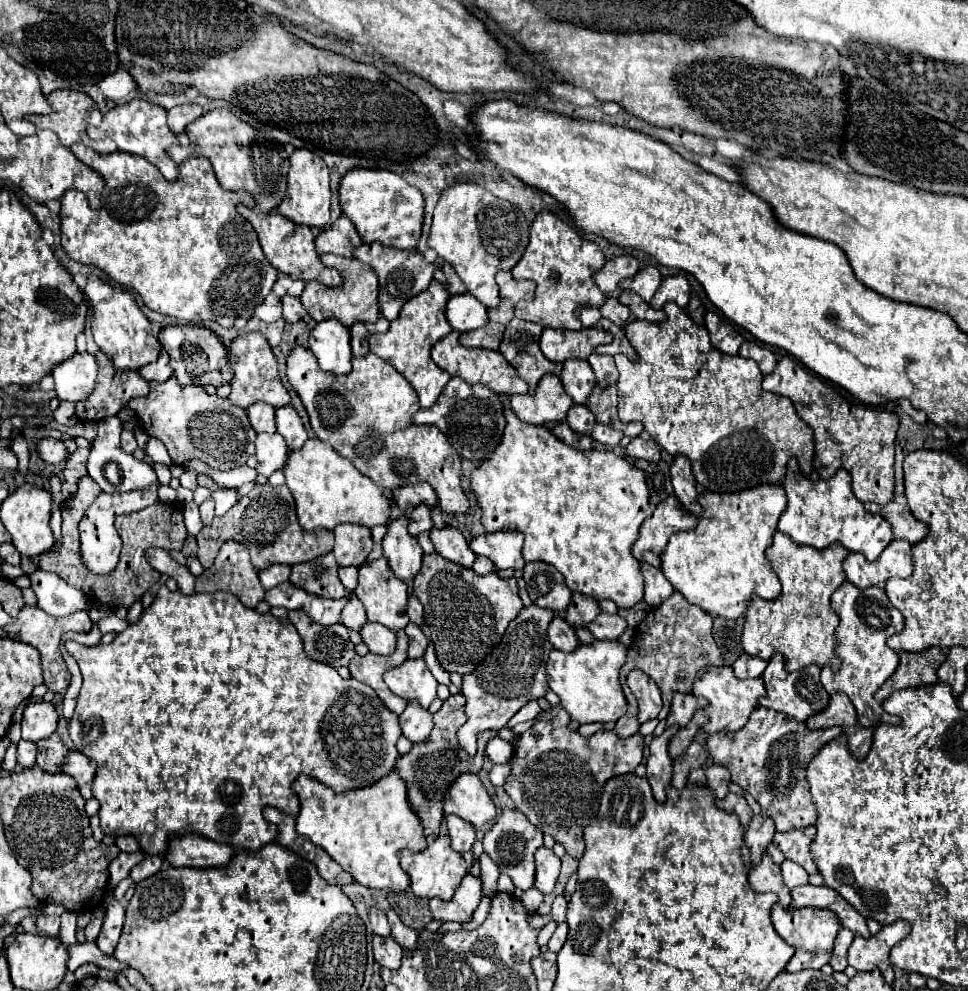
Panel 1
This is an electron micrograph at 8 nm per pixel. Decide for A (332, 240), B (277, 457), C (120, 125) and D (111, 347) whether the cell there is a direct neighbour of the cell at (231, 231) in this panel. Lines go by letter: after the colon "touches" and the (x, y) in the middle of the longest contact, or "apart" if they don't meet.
A: apart
B: apart
C: touches (148, 162)
D: touches (121, 286)

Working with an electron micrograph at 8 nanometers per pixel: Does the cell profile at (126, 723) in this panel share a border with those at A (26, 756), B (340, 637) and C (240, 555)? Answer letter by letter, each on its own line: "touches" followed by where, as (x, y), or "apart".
A: apart
B: touches (304, 649)
C: touches (229, 593)

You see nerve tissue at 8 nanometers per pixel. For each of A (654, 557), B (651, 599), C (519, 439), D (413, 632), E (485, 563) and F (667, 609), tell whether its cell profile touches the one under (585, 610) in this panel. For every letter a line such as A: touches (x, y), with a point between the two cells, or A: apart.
A: apart
B: apart
C: touches (585, 595)
D: apart
E: apart
F: apart

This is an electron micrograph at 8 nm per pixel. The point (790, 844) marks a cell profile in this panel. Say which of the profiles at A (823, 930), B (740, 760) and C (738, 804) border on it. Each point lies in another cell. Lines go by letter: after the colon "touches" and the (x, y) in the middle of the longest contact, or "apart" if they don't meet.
A: apart
B: touches (795, 829)
C: apart

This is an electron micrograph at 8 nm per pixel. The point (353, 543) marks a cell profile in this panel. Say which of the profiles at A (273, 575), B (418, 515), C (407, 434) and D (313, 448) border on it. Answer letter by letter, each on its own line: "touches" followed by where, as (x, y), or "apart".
A: apart
B: apart
C: apart
D: touches (352, 523)

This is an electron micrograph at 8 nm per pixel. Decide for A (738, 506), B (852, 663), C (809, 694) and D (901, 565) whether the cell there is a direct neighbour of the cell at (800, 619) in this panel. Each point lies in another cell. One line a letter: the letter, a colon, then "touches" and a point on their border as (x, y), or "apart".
A: touches (774, 574)
B: touches (838, 617)
C: touches (784, 662)
D: touches (843, 568)

